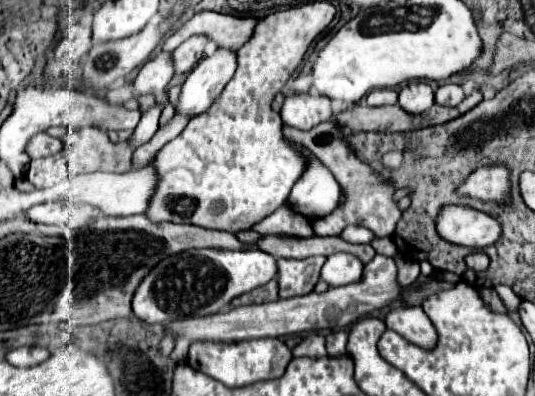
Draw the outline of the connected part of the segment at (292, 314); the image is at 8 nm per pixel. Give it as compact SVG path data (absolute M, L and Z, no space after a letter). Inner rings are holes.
M376 254L366 266L364 274L358 282L328 288L322 294L310 292L306 296L294 296L288 300L276 300L266 304L250 304L250 306L238 306L228 312L218 312L214 316L204 318L186 318L182 322L170 322L168 332L174 332L178 336L176 348L170 354L176 362L186 360L186 352L192 342L196 340L212 340L212 342L224 342L224 340L248 340L248 338L264 338L264 336L286 336L294 332L308 332L308 330L326 330L326 328L344 328L364 314L370 314L372 310L378 310L386 304L390 304L394 298L398 298L402 290L396 284L396 264L392 258Z

